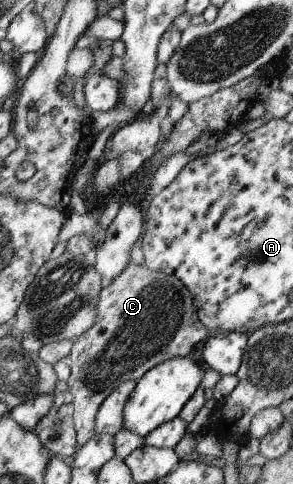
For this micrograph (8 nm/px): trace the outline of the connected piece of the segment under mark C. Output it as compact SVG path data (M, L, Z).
M129 260L129 264L120 275L112 279L110 284L102 286L95 307L93 326L72 340L71 350L65 360L70 367L70 376L66 383L68 392L72 395L76 448L94 435L96 412L112 390L127 381L136 383L148 370L163 361L186 357L206 334L208 330L197 318L191 295L175 277L149 270L144 265L136 266Z

